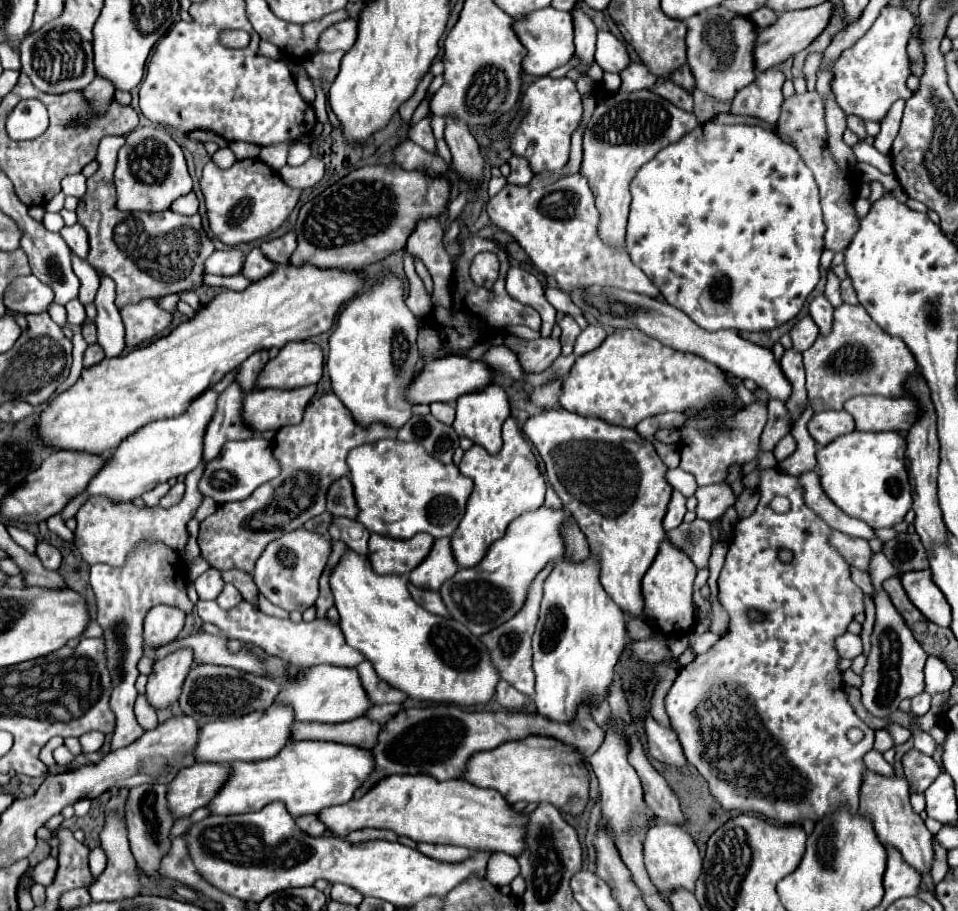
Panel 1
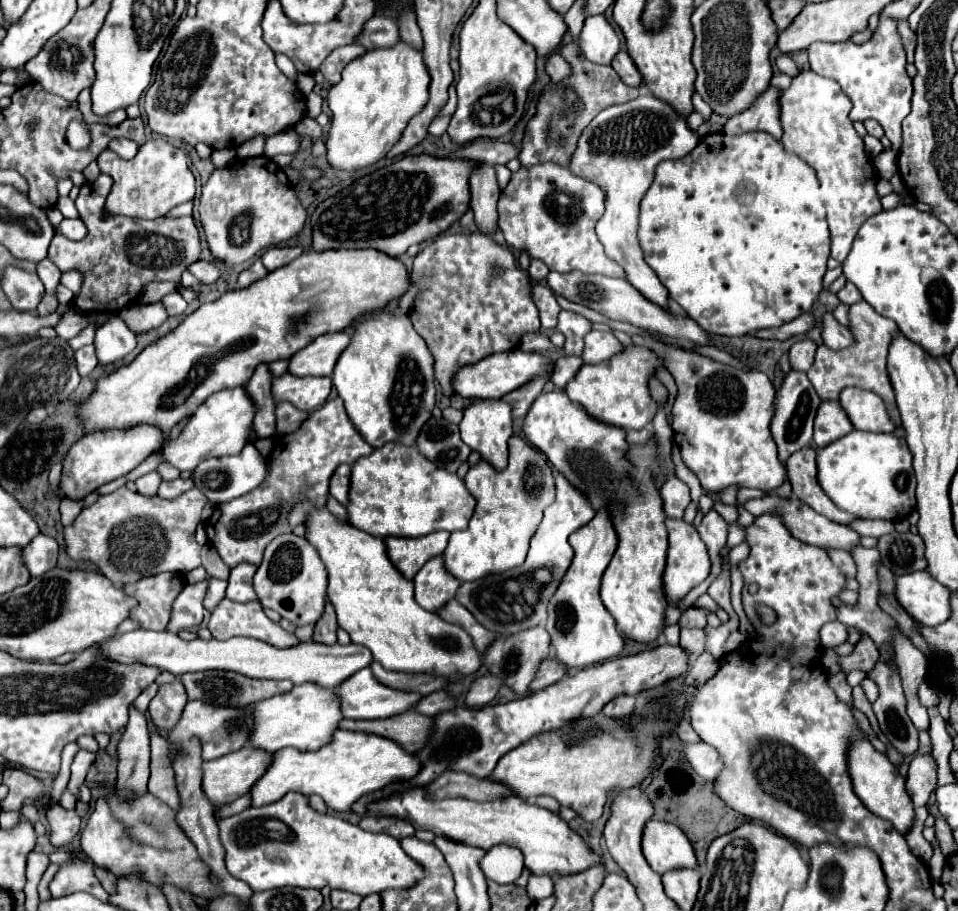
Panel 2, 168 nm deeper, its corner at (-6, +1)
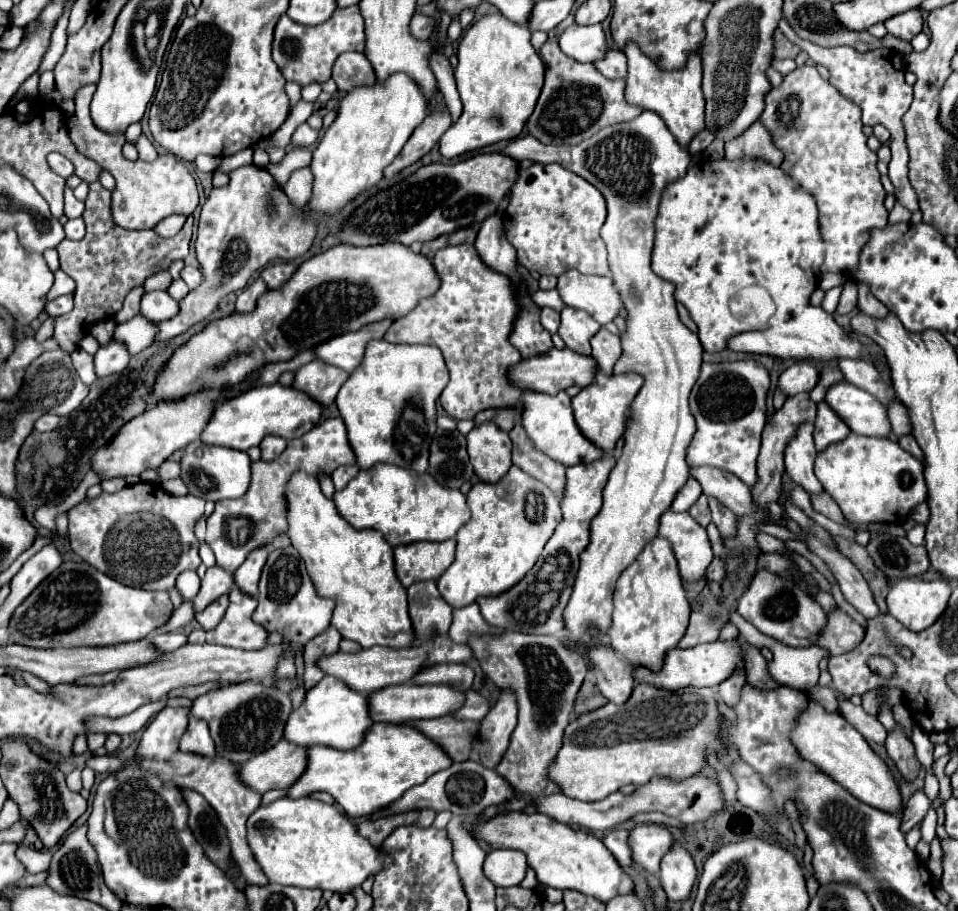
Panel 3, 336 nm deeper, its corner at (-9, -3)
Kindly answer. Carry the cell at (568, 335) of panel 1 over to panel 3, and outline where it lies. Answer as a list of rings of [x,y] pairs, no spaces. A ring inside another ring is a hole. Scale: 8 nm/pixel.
[[[565,307],[561,311],[561,325],[559,325],[559,337],[565,341],[565,345],[571,351],[577,351],[579,355],[591,355],[589,339],[601,329],[601,325],[587,315],[585,311]]]

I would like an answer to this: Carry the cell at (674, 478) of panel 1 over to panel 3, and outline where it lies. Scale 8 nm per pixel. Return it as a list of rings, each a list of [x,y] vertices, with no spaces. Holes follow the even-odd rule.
[[[601,329],[601,331],[591,339],[591,347],[593,347],[591,357],[597,361],[597,365],[603,369],[603,373],[611,373],[611,371],[613,371],[613,365],[617,363],[617,359],[619,359],[621,353],[623,353],[619,335],[613,335],[613,333]]]

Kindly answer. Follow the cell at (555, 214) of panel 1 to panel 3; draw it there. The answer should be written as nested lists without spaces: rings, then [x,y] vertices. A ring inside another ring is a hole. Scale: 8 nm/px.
[[[533,163],[527,169],[521,169],[515,185],[511,187],[509,205],[503,215],[507,241],[517,251],[517,263],[527,271],[537,271],[539,275],[563,275],[569,269],[577,269],[583,275],[611,275],[607,263],[607,249],[599,237],[599,229],[605,223],[607,209],[603,195],[583,177],[555,165]]]

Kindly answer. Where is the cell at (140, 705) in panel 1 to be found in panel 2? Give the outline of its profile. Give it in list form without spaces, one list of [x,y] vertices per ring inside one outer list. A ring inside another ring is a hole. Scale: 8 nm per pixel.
[[[154,731],[150,735],[152,739],[152,763],[150,763],[150,781],[148,781],[148,791],[156,795],[158,799],[164,799],[174,811],[180,809],[180,795],[176,791],[176,777],[174,771],[170,769],[168,763],[168,741]]]

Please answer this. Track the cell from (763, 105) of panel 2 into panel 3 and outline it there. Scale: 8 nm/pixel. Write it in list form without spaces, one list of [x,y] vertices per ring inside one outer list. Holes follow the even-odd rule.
[[[755,121],[747,131],[739,137],[725,143],[725,159],[739,159],[739,157],[761,157],[777,167],[783,161],[783,153],[775,147],[771,133],[765,129],[761,121]]]

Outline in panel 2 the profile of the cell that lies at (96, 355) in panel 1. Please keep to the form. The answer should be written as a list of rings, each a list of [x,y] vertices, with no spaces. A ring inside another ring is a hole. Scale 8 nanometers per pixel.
[[[84,345],[84,347],[80,347],[76,351],[76,365],[78,365],[80,377],[88,375],[98,365],[98,359],[96,359],[96,353],[94,353],[94,345]]]

